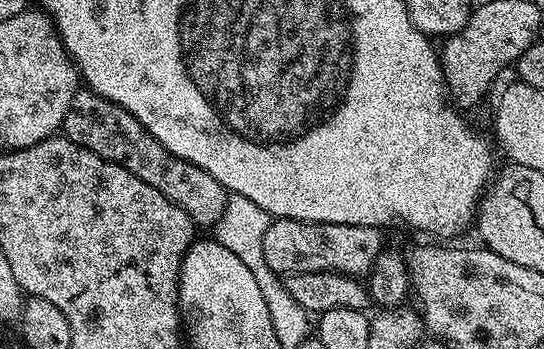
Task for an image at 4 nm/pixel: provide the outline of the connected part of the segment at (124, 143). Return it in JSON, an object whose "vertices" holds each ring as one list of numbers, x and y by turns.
{"vertices":[[80,90,72,98,72,106,64,118,61,131,72,142,100,154,108,162,124,166,136,178,148,182,148,186,156,186,164,198,176,202,180,210,190,215,195,225,213,226,224,214,224,206,228,199,226,188,208,174,208,170,200,170,200,166,189,164,184,158,174,156,161,144,154,135,144,127,122,105,104,98,96,92]]}

